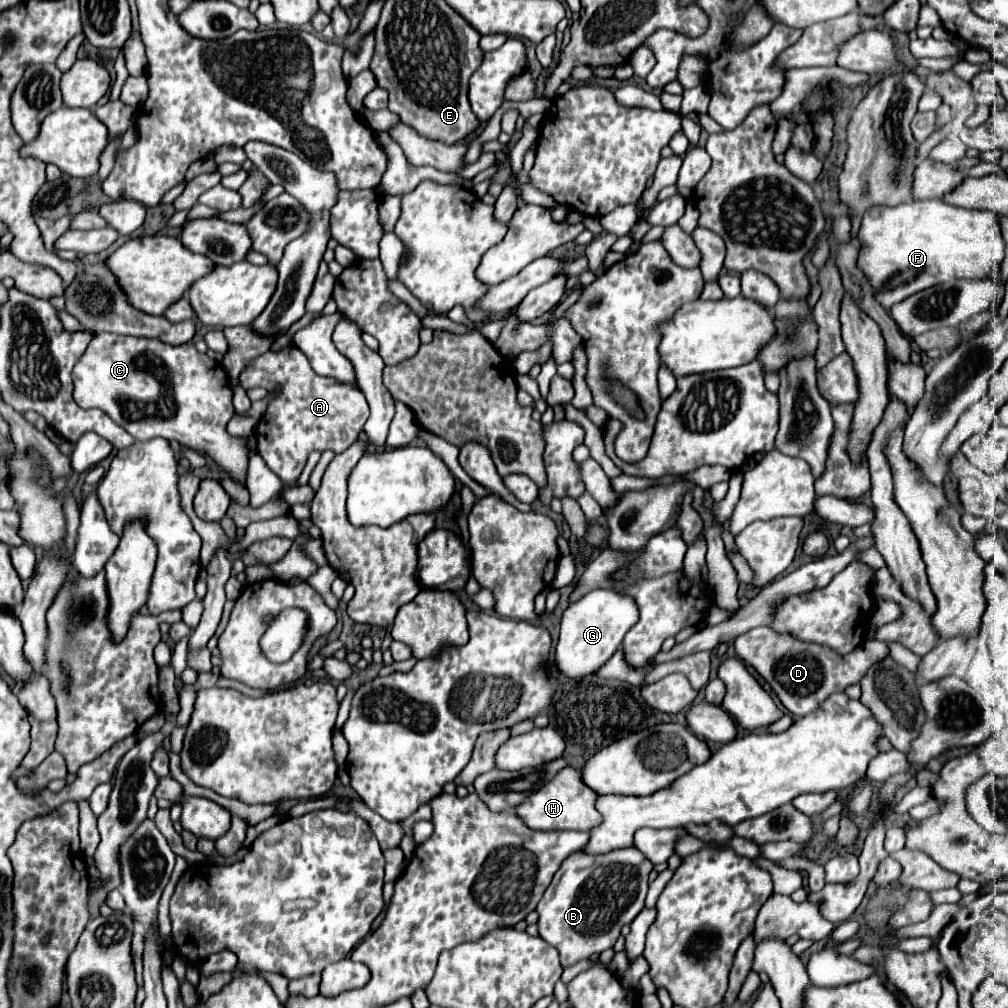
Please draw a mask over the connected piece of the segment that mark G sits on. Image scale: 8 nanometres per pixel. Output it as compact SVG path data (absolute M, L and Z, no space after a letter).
M594 590L570 604L562 616L560 640L554 650L554 666L566 678L582 678L600 670L622 644L626 632L638 622L638 608L630 598L622 598L612 590Z

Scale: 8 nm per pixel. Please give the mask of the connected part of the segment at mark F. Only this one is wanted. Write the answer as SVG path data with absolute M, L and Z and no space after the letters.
M912 200L898 206L870 206L862 214L860 228L856 232L858 240L858 258L856 266L870 280L876 302L890 310L896 302L906 300L918 290L926 290L930 286L956 280L956 278L986 278L992 266L1000 266L1006 256L1006 244L1000 232L998 216L994 212L966 210L954 208L942 200Z

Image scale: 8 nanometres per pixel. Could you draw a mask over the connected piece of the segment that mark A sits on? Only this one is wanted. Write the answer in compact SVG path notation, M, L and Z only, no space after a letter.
M288 344L278 352L268 350L268 352L260 354L258 358L250 360L240 374L240 384L242 384L242 388L260 386L260 388L266 388L270 392L276 390L274 398L268 402L266 412L260 418L260 422L256 424L256 430L254 430L258 454L264 458L266 466L284 482L284 488L280 490L276 500L284 500L282 492L296 486L296 480L302 474L306 458L312 450L320 450L320 452L334 450L336 454L340 454L352 442L358 440L358 436L362 432L362 426L368 418L368 402L366 402L362 390L352 388L352 386L342 386L340 382L334 382L334 378L314 374L314 370L310 370L310 362L306 362L306 356L294 344Z

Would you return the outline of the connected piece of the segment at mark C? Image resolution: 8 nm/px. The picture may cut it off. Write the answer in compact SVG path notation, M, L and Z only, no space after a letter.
M100 332L94 334L90 346L74 366L72 380L74 380L74 402L80 408L104 410L118 426L122 426L136 440L146 442L150 438L160 436L166 440L176 440L184 448L208 454L218 466L222 466L230 474L230 478L236 484L246 486L248 442L246 438L236 438L226 432L226 424L234 416L232 390L228 378L220 368L220 364L216 364L206 354L198 354L192 342L182 346L170 346L158 340Z

